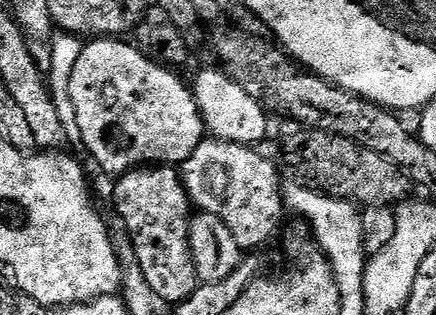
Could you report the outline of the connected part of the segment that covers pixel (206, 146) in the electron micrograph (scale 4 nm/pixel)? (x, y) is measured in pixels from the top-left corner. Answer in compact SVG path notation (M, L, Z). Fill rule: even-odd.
M205 138L190 157L181 164L181 177L191 204L202 213L217 216L233 233L233 238L244 252L253 250L269 241L280 229L279 218L285 210L285 200L281 198L283 179L269 160L260 157L250 145L229 142L226 139Z

